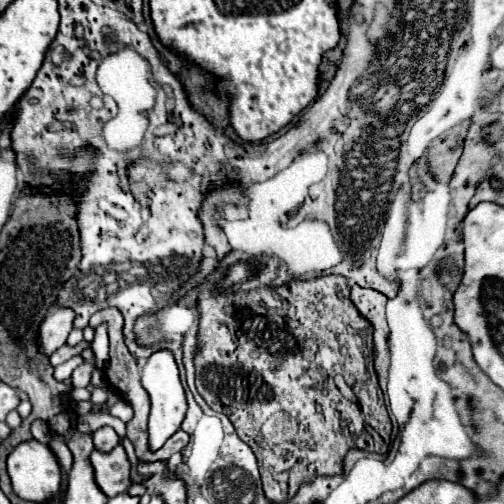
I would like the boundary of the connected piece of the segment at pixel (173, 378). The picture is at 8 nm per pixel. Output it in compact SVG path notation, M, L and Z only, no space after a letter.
M160 348L148 356L148 360L142 364L142 386L150 394L152 410L150 410L150 422L148 422L148 434L150 434L150 448L158 450L172 432L176 432L182 424L182 418L186 414L186 394L180 382L178 364L174 360L172 350Z

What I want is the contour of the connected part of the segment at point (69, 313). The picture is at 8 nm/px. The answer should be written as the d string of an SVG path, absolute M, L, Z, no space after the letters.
M56 306L52 314L46 316L44 324L40 326L40 344L44 352L48 352L48 356L66 344L66 338L74 326L74 316L76 312L68 306L66 308Z

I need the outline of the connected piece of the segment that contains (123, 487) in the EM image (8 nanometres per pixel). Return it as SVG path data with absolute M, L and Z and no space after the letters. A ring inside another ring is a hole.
M122 444L110 452L92 452L92 466L96 468L96 482L106 496L116 496L126 492L132 486L130 480L130 460Z

